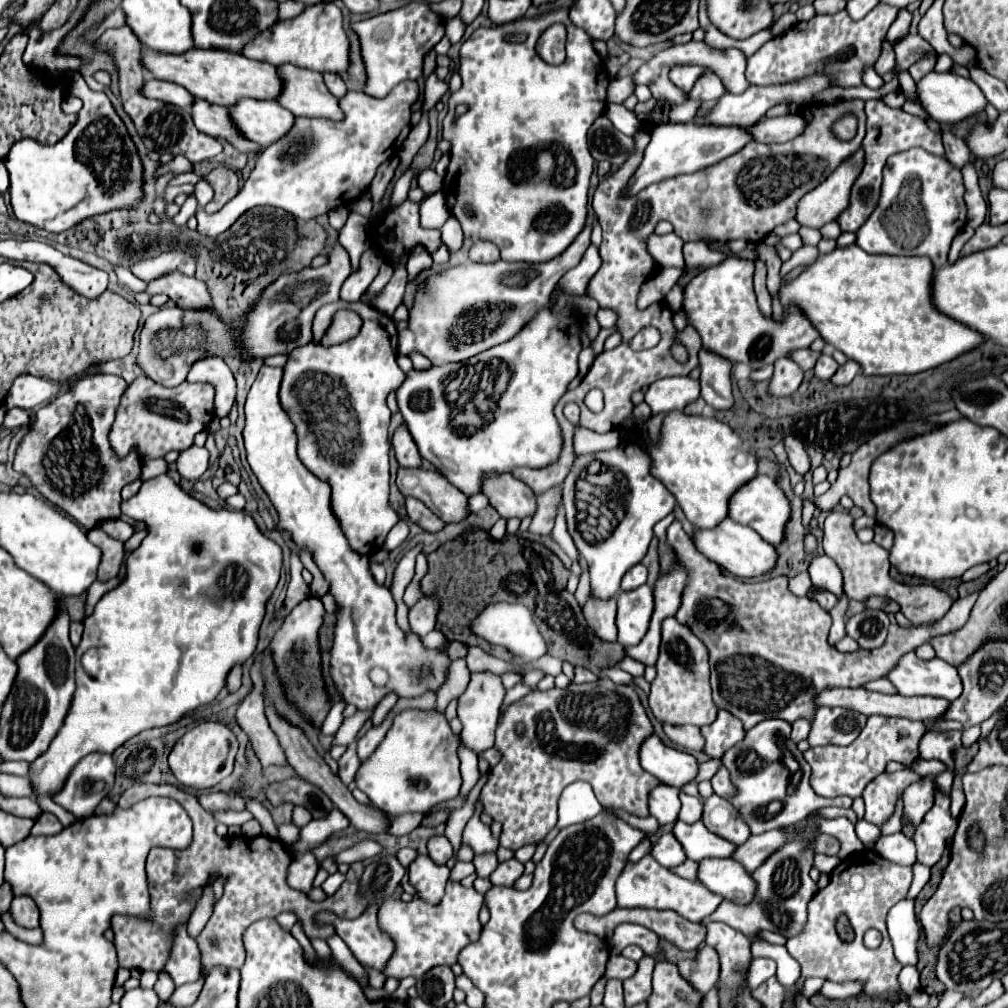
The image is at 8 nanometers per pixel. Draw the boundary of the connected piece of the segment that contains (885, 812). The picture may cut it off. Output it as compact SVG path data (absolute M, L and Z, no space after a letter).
M911 770L879 774L863 790L865 820L875 826L883 826L893 816L893 812L897 808L897 800L903 796L905 788L919 780L921 780L921 776Z

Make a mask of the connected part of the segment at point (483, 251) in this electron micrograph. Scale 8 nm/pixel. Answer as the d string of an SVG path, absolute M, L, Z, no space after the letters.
M475 242L469 250L469 258L473 262L497 262L499 260L499 248L493 246L491 242Z

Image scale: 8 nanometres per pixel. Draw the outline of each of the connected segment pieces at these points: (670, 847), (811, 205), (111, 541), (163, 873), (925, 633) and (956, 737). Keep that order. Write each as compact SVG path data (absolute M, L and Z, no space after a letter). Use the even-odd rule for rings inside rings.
M669 832L663 834L651 848L651 854L655 856L655 860L665 866L665 868L675 868L679 864L683 864L687 860L683 846L679 844L679 840Z
M863 150L855 152L851 160L841 164L825 184L819 184L813 192L805 194L799 200L797 222L807 228L821 228L827 222L833 222L849 204L849 192L863 168Z
M93 528L87 532L87 538L101 548L103 552L103 560L101 560L101 568L99 568L99 580L109 580L113 576L117 576L123 560L125 560L125 546L123 542L107 536L101 528Z
M135 784L125 790L119 798L119 808L131 808L131 804L145 800L149 796L169 796L177 800L193 820L193 846L185 850L169 850L169 848L153 848L147 856L147 874L149 874L149 892L151 906L145 916L115 916L111 928L115 926L115 948L119 956L119 966L137 968L137 970L163 970L171 956L175 930L179 924L185 924L203 894L203 888L209 876L225 878L223 898L217 902L215 912L203 932L199 934L199 948L203 956L203 966L207 970L215 966L225 968L241 968L243 966L243 942L241 936L245 932L245 922L255 922L261 918L277 918L281 912L293 912L303 926L307 938L327 940L335 934L333 926L317 926L313 924L313 914L319 910L331 910L339 918L357 918L365 900L359 898L357 884L345 882L331 898L323 902L311 902L307 894L299 890L279 890L279 840L269 836L227 836L221 838L215 832L215 820L209 812L199 804L199 800L177 786L171 784ZM217 938L217 946L211 940Z
M679 520L667 528L667 544L673 546L691 574L677 620L689 626L709 650L715 706L737 716L747 730L765 718L781 718L787 722L805 718L813 722L817 712L815 698L823 690L845 686L861 688L865 682L885 676L905 652L915 650L935 636L963 628L971 616L973 604L977 602L975 592L967 598L959 598L941 620L921 626L911 624L907 628L891 624L889 636L881 648L843 654L827 644L831 628L829 612L807 596L795 596L789 590L785 576L753 584L739 582L733 576L729 578L713 560L701 556Z
M923 722L925 734L919 738L919 756L929 760L937 758L947 764L947 768L953 768L953 752L961 746L963 730L949 730L949 732L937 732L933 730L935 722Z

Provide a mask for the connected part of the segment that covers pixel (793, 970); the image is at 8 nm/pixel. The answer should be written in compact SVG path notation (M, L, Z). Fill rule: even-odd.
M757 934L751 936L751 944L753 944L753 954L755 956L767 956L767 958L777 962L779 984L785 986L785 988L791 988L795 984L795 980L799 978L799 964L797 964L795 958L791 958L787 948L777 946L777 944L769 944L765 940L757 940Z

